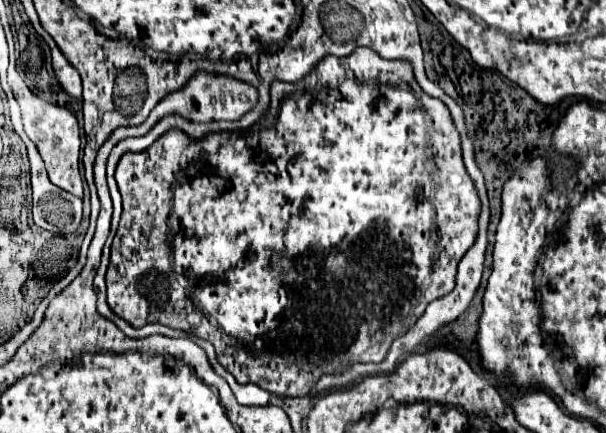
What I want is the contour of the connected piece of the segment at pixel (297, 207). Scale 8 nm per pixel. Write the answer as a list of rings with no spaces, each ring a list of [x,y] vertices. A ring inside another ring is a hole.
[[[358,47],[348,57],[332,57],[332,55],[330,59],[324,57],[318,65],[314,65],[310,75],[306,75],[302,81],[296,83],[274,81],[270,91],[278,99],[280,107],[276,121],[268,127],[258,125],[250,131],[234,133],[238,137],[222,145],[216,153],[206,153],[204,149],[200,151],[196,147],[196,141],[192,141],[182,131],[168,131],[166,135],[156,139],[146,151],[124,153],[116,167],[116,183],[122,193],[124,211],[112,243],[112,257],[106,273],[110,309],[136,329],[144,327],[146,323],[162,323],[172,329],[182,329],[186,333],[194,333],[202,339],[208,339],[216,347],[218,361],[234,375],[234,379],[240,385],[254,383],[282,397],[304,397],[310,393],[310,389],[322,375],[344,373],[354,363],[370,363],[370,361],[380,363],[382,359],[386,359],[392,341],[414,327],[414,323],[424,313],[429,302],[454,289],[458,261],[474,245],[478,237],[478,215],[480,215],[478,191],[464,167],[460,133],[456,131],[454,121],[450,119],[450,111],[442,103],[430,109],[430,119],[434,119],[434,135],[430,135],[426,121],[428,113],[422,107],[420,99],[414,95],[414,91],[406,87],[406,83],[414,87],[414,91],[422,91],[414,79],[412,65],[408,61],[400,59],[386,61],[370,47]],[[350,73],[356,79],[346,79]],[[366,79],[382,79],[382,83],[378,81],[372,83]],[[432,147],[434,147],[434,159],[430,159]]]

